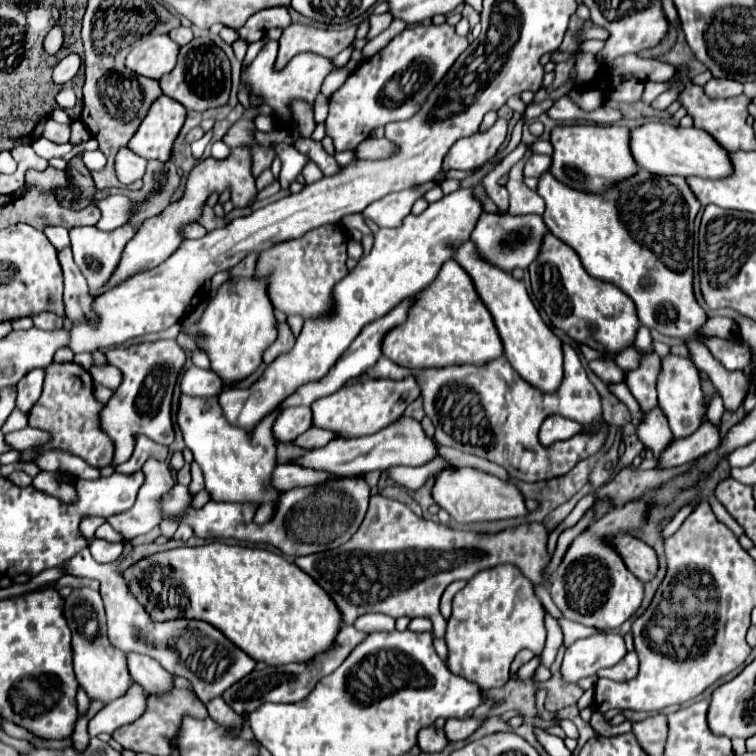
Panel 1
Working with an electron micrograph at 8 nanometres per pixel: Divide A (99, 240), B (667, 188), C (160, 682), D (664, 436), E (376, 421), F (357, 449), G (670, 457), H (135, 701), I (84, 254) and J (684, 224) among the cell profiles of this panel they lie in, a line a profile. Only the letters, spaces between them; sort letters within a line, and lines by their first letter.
A I
B J
C
D
E
F
G
H

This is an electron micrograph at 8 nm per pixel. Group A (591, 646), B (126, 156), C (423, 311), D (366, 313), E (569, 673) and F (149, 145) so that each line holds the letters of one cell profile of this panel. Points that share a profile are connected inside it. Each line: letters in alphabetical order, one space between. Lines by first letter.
A E
B
C
D
F

